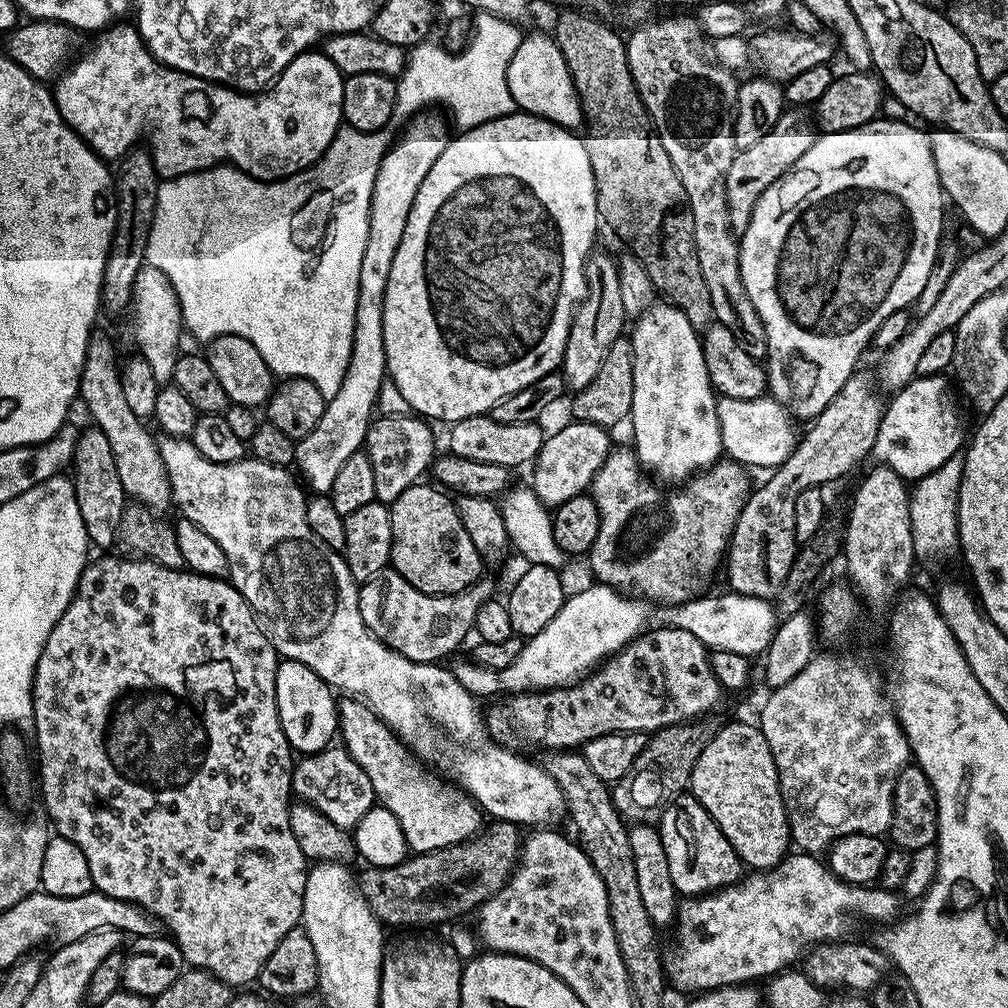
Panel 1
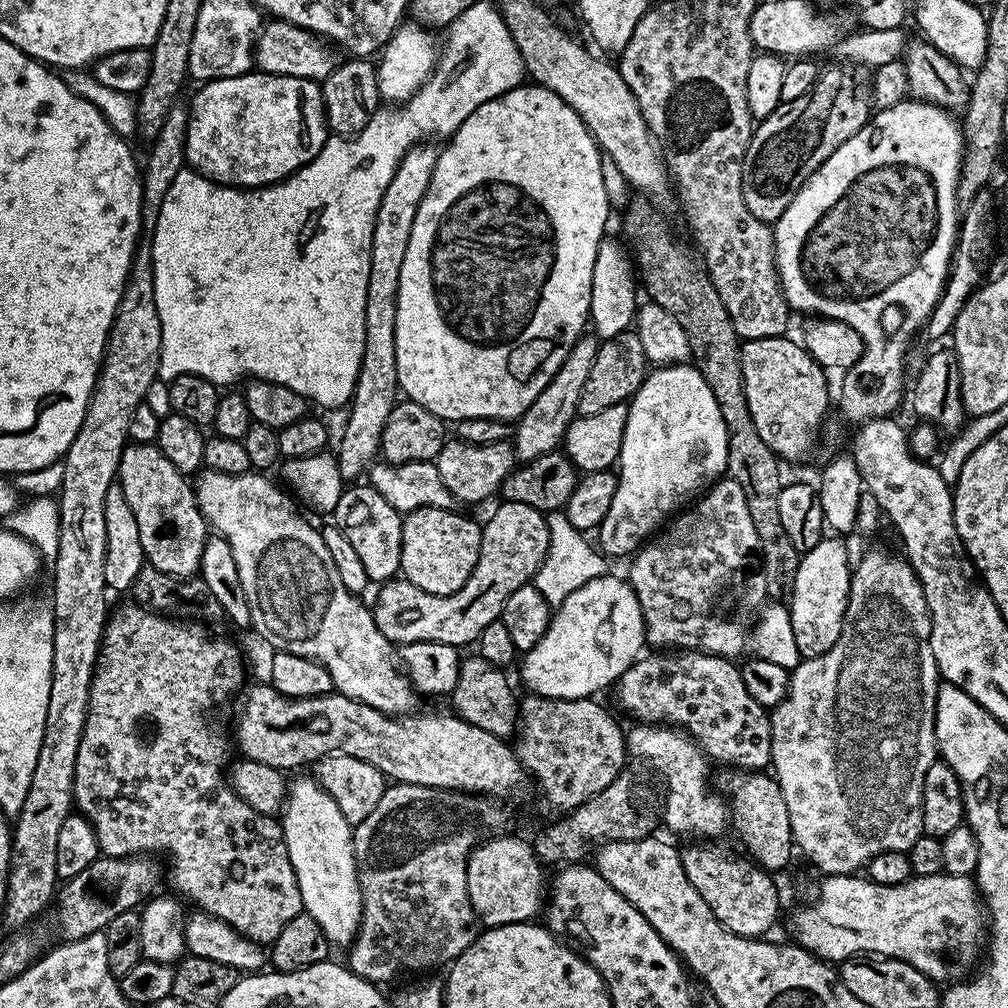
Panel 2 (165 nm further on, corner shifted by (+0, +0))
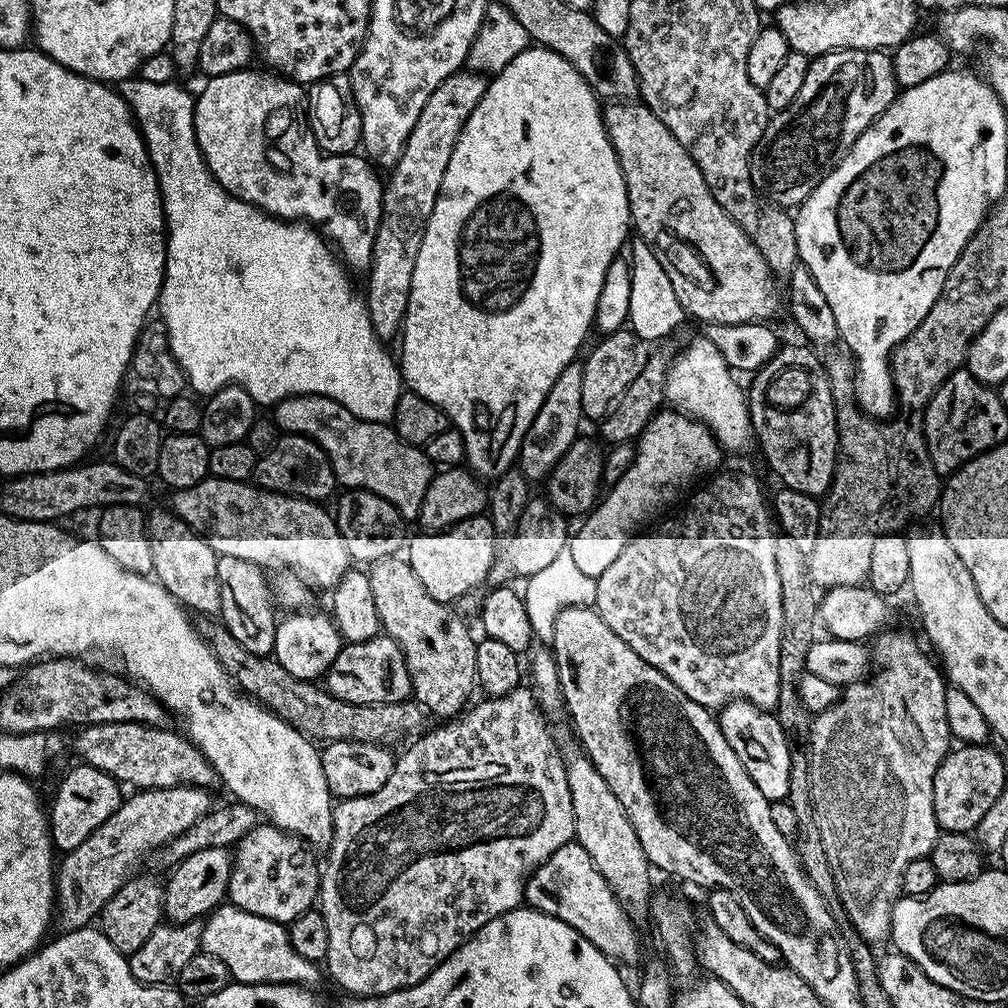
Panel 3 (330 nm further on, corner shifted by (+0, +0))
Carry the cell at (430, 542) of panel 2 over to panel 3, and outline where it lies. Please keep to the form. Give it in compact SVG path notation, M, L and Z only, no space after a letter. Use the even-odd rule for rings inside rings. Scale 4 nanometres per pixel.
M487 515L471 516L443 532L421 531L419 535L407 541L406 559L414 574L418 574L418 582L426 586L430 598L447 605L451 605L452 600L463 601L491 574L498 533Z

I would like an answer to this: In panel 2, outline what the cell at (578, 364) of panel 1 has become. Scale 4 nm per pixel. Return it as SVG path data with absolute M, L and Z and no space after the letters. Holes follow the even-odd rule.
M581 335L570 354L566 354L562 366L554 374L546 390L542 390L542 394L538 394L538 398L534 398L534 402L530 402L520 419L515 421L514 447L517 461L533 460L547 452L555 452L563 445L564 436L578 415L578 398L582 398L582 386L586 386L586 377L594 366L594 358L600 345L601 341L595 335Z

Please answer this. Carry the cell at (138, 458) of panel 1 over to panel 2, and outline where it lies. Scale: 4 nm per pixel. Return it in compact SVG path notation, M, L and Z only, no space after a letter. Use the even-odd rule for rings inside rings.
M129 443L122 450L118 483L122 494L126 494L126 502L130 502L130 510L134 510L134 519L138 522L138 535L142 537L142 550L147 563L158 570L177 578L192 578L199 573L202 562L202 546L210 534L210 525L200 513L196 504L196 494L191 483L186 481L185 473L178 470L162 454L155 443Z

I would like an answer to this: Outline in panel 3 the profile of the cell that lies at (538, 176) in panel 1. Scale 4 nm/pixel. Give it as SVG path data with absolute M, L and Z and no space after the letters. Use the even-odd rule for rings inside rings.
M528 47L488 80L488 88L482 94L478 106L474 106L454 146L454 154L450 154L450 166L446 166L434 210L426 222L422 247L418 250L418 262L414 262L408 313L404 315L402 339L399 341L398 367L403 383L445 412L449 421L462 434L468 451L466 464L473 473L495 478L504 475L517 463L520 444L534 422L547 392L563 368L577 359L576 351L583 346L584 339L588 336L588 327L589 330L593 327L596 303L602 293L606 270L621 255L620 247L625 247L630 236L628 228L630 232L626 182L608 132L604 128L601 101L586 82L586 78L582 78L582 74L578 74L578 70L574 70L574 66L566 62L566 58L548 48Z

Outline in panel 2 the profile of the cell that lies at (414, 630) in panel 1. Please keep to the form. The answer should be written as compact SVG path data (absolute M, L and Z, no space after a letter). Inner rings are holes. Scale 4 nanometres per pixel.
M504 500L493 510L492 517L486 522L483 521L480 557L470 578L458 591L449 596L435 596L403 578L386 580L379 585L380 593L377 594L376 604L374 603L372 608L372 617L376 619L380 633L396 646L414 642L442 642L443 644L465 646L464 644L470 643L471 640L472 643L479 641L482 630L486 630L486 626L490 626L490 622L503 617L504 607L510 594L514 594L514 590L518 590L535 577L549 546L550 530L547 515L534 510L534 506L526 506L526 502Z

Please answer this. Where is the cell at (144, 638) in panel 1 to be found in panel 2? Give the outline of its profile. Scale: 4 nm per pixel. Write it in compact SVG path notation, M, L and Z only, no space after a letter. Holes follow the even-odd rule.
M127 602L120 609L113 611L108 617L108 623L104 626L104 638L100 642L100 654L96 658L96 670L92 674L92 685L90 686L90 702L88 703L88 713L86 714L86 722L82 730L82 742L78 742L78 762L74 762L74 790L72 791L72 799L74 801L74 808L79 815L84 816L90 822L90 826L94 830L94 834L98 838L98 846L101 853L106 856L144 856L145 854L152 854L148 852L165 852L168 855L168 860L172 863L172 869L168 872L168 880L172 883L171 891L177 897L183 898L189 905L195 906L199 911L218 918L222 922L226 922L238 934L242 934L247 940L252 941L253 944L261 946L271 946L274 938L278 938L278 934L282 934L282 926L286 926L286 922L290 922L290 918L294 918L302 911L304 903L302 902L302 894L298 890L298 878L294 874L294 866L290 866L290 858L288 857L288 847L284 841L283 827L273 817L263 816L258 810L254 810L246 801L237 794L231 786L231 783L220 773L220 767L224 764L224 759L228 756L228 744L224 741L224 736L215 728L214 725L208 721L207 712L211 710L215 704L220 704L232 691L236 692L240 688L240 683L244 680L244 664L240 661L240 652L227 640L224 636L212 636L211 627L205 626L200 622L189 622L184 618L169 618L167 615L150 612L146 608L140 607L135 602Z

